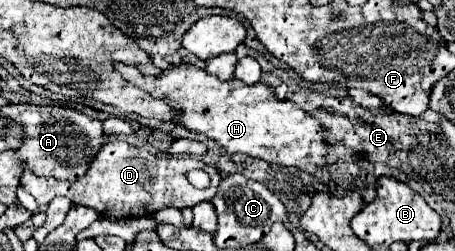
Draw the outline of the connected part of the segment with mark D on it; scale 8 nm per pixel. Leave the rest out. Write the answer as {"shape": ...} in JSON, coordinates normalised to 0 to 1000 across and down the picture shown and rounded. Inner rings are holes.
{"shape":[[[237,562],[215,633],[198,649],[198,681],[171,713],[171,721],[127,721],[114,705],[79,705],[66,681],[53,681],[44,729],[48,745],[79,793],[79,809],[105,817],[119,785],[141,777],[167,817],[202,825],[215,857],[224,865],[251,865],[251,873],[273,873],[273,865],[316,865],[316,857],[338,857],[343,841],[360,825],[426,825],[440,801],[466,801],[466,785],[479,761],[479,729],[488,721],[488,697],[479,673],[453,657],[440,633],[369,633],[369,625],[347,625],[334,618],[316,594],[290,586],[277,562]],[[418,673],[448,673],[462,689],[462,745],[453,761],[440,761],[422,745],[409,713],[409,681]]]}

